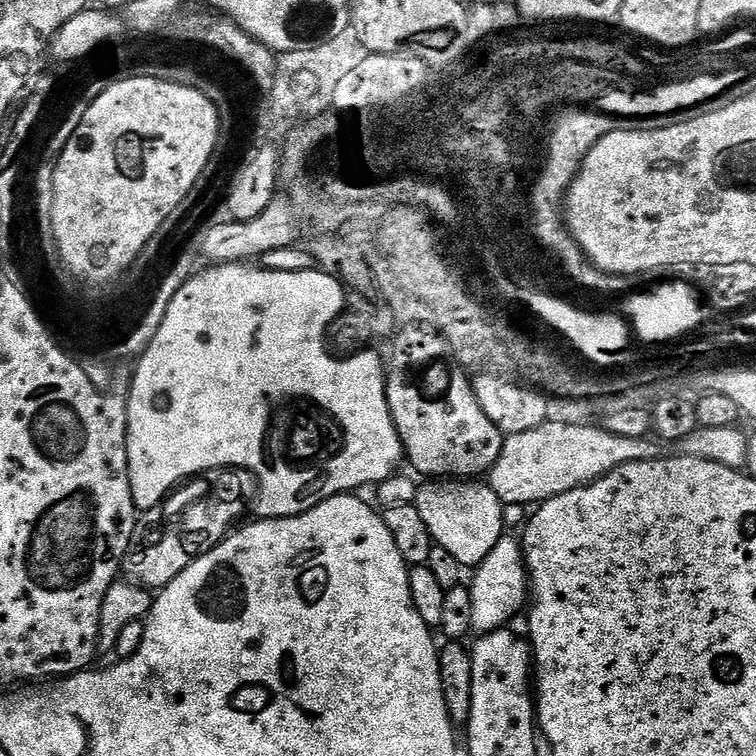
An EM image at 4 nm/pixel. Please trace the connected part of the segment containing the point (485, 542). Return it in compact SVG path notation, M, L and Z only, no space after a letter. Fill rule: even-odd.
M440 478L435 482L421 483L416 493L415 506L418 514L422 514L433 541L439 547L450 550L450 554L454 554L454 558L458 558L458 562L464 568L468 568L468 566L475 568L482 563L506 530L503 522L505 507L498 496L494 494L491 485L484 482L464 478Z

